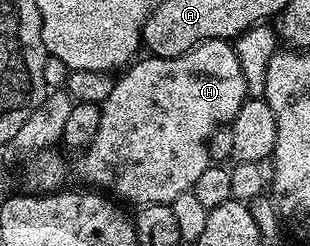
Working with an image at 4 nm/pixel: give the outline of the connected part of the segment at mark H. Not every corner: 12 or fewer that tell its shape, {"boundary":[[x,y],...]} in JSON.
{"boundary":[[233,43],[138,58],[82,184],[172,205],[247,92]]}

